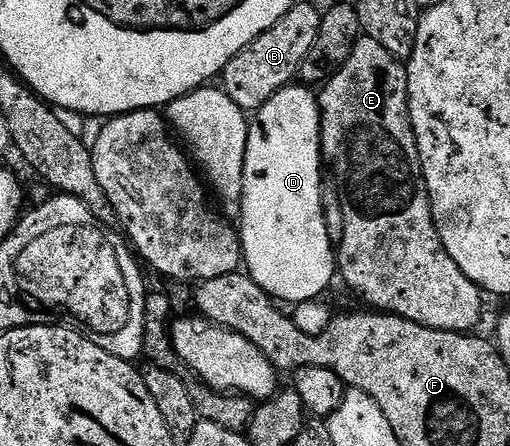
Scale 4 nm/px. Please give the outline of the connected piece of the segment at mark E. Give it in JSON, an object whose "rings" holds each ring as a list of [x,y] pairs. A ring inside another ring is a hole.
{"rings":[[[362,35],[356,41],[356,45],[352,45],[352,53],[348,57],[348,61],[344,61],[342,68],[331,79],[327,79],[324,86],[317,92],[316,95],[318,101],[318,111],[322,115],[322,162],[327,168],[330,167],[334,170],[334,175],[338,178],[338,184],[336,184],[336,190],[339,195],[342,196],[342,208],[344,209],[344,237],[342,242],[336,251],[336,267],[340,272],[340,279],[343,279],[352,290],[358,295],[363,295],[368,302],[371,303],[371,308],[377,309],[382,313],[389,313],[392,315],[398,315],[402,319],[407,319],[413,323],[419,323],[421,327],[431,327],[437,331],[456,331],[459,333],[470,333],[475,330],[474,326],[482,319],[482,298],[484,298],[483,292],[479,287],[471,281],[468,277],[464,277],[464,273],[456,265],[456,261],[452,261],[452,257],[448,257],[448,253],[442,250],[442,242],[438,236],[438,230],[434,224],[434,218],[432,217],[432,209],[430,208],[430,194],[426,188],[426,182],[422,176],[422,162],[418,156],[418,142],[414,136],[414,130],[410,124],[410,106],[408,105],[408,77],[406,76],[406,63],[403,60],[396,58],[392,53],[388,53],[388,49],[384,49],[384,45],[380,45],[380,41],[372,41],[372,37]]]}

